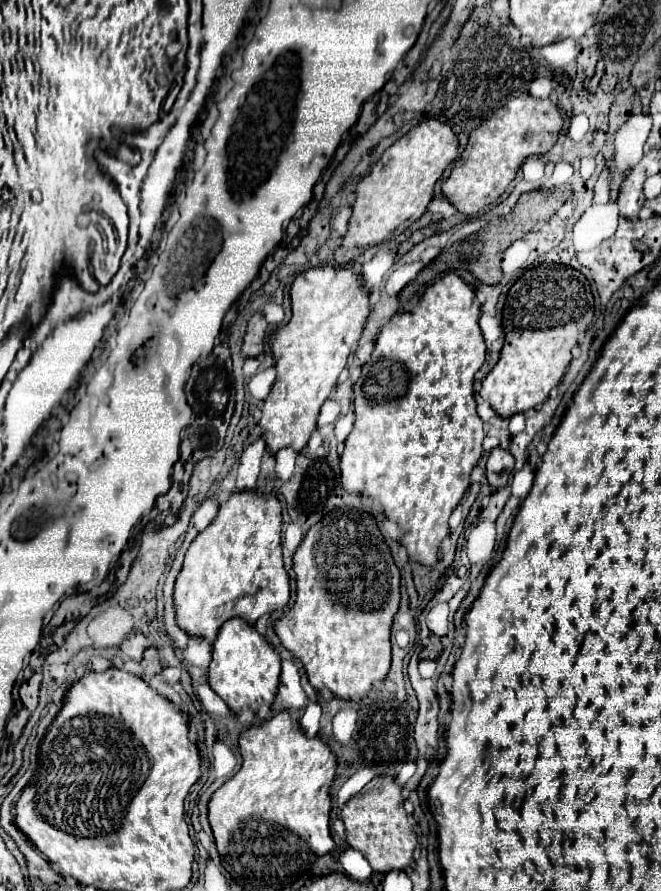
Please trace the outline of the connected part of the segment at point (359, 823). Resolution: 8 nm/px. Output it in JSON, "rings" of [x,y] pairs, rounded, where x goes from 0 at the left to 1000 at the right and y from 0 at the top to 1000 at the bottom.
{"rings":[[[570,871],[555,882],[549,882],[546,889],[531,893],[531,898],[516,909],[528,949],[543,954],[567,979],[613,976],[625,967],[625,954],[634,947],[628,936],[631,920],[613,911],[607,889],[610,884],[595,873]]]}

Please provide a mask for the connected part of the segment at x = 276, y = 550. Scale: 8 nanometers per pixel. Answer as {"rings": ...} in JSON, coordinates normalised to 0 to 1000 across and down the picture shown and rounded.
{"rings":[[[389,550],[352,552],[346,561],[334,566],[328,581],[301,597],[286,613],[277,637],[265,651],[262,673],[271,705],[286,714],[310,716],[319,723],[343,696],[365,694],[383,703],[395,691],[422,687],[437,678],[437,646],[425,626],[425,566],[416,554]]]}

